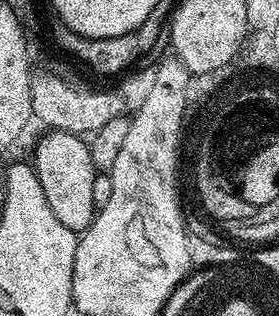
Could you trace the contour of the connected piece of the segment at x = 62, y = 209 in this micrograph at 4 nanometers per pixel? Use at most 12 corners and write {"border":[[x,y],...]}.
{"border":[[47,131],[33,168],[76,235],[94,222],[91,146]]}

